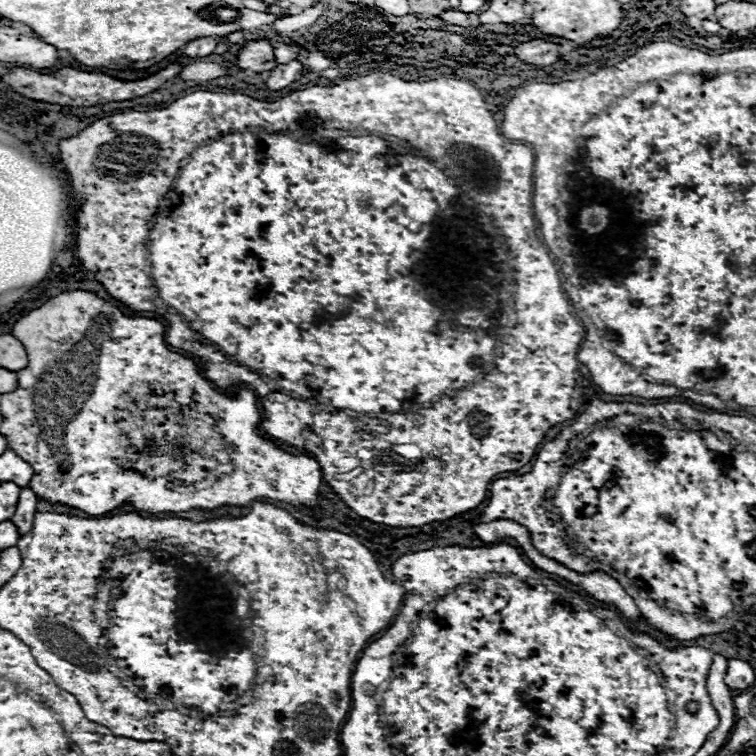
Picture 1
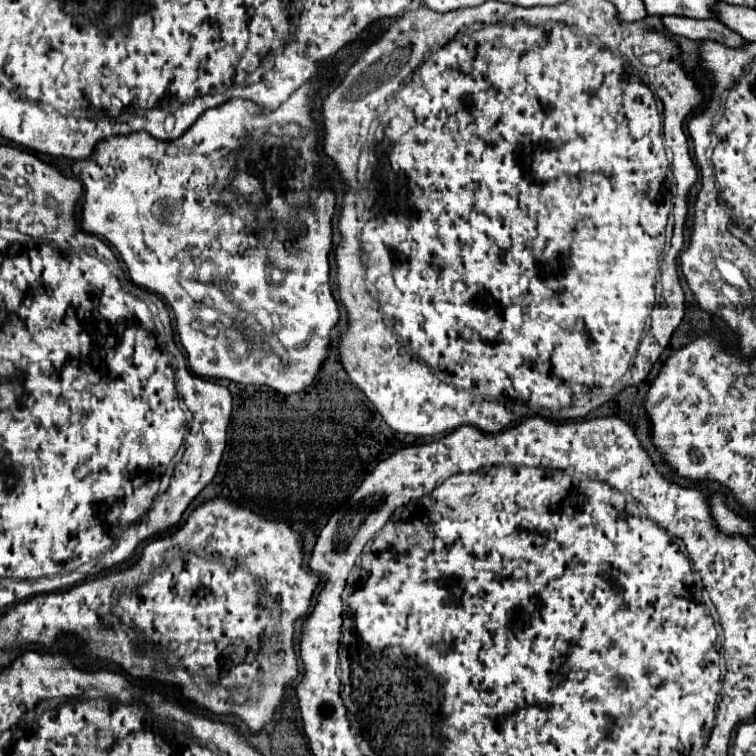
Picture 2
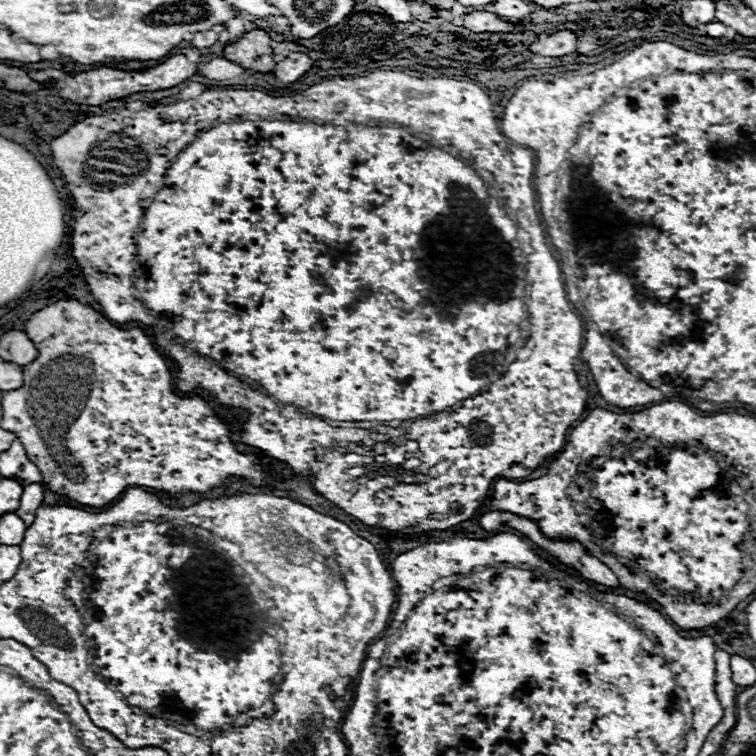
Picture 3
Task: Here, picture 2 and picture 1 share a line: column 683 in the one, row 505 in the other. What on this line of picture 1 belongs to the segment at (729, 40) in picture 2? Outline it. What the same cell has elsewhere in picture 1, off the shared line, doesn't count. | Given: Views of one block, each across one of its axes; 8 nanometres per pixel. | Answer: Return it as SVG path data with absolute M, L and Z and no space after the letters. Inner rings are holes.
M22 488L20 500L18 500L18 508L16 508L14 516L12 516L12 522L16 524L20 534L26 534L28 530L32 530L32 520L34 520L34 514L36 514L36 504L38 504L36 494L30 488Z

